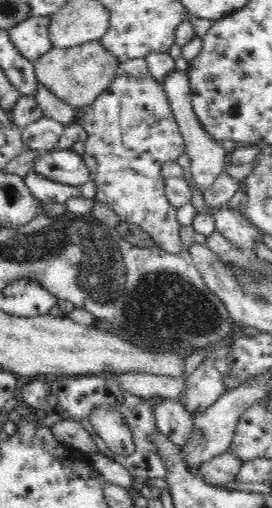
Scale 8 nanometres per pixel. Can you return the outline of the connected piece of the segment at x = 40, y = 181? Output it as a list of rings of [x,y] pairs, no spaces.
[[[29,171],[25,177],[25,184],[32,195],[44,203],[64,204],[73,197],[94,197],[96,195],[96,184],[91,181],[86,185],[73,186],[40,176],[39,173]]]

